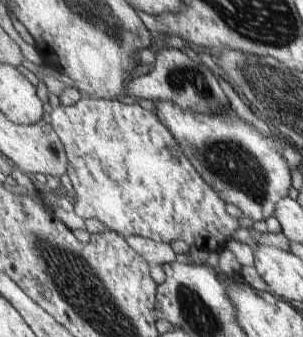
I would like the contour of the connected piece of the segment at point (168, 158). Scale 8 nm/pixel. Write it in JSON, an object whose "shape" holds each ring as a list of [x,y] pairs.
{"shape":[[[91,98],[80,99],[73,106],[61,105],[52,108],[50,121],[54,131],[58,132],[61,136],[62,143],[65,143],[65,150],[69,159],[69,167],[67,174],[71,180],[71,185],[74,190],[74,209],[73,212],[82,219],[96,218],[102,222],[107,229],[117,231],[124,237],[129,235],[146,236],[157,242],[162,243],[178,243],[178,239],[184,240],[190,247],[194,247],[194,251],[207,251],[207,252],[222,252],[226,251],[226,247],[230,247],[230,243],[234,243],[234,233],[240,229],[240,221],[232,217],[226,211],[226,200],[210,187],[209,183],[198,173],[198,168],[186,157],[185,152],[182,151],[178,139],[172,135],[172,131],[156,117],[155,113],[140,107],[140,105],[132,105],[130,103],[120,103],[116,99],[102,99]]]}

